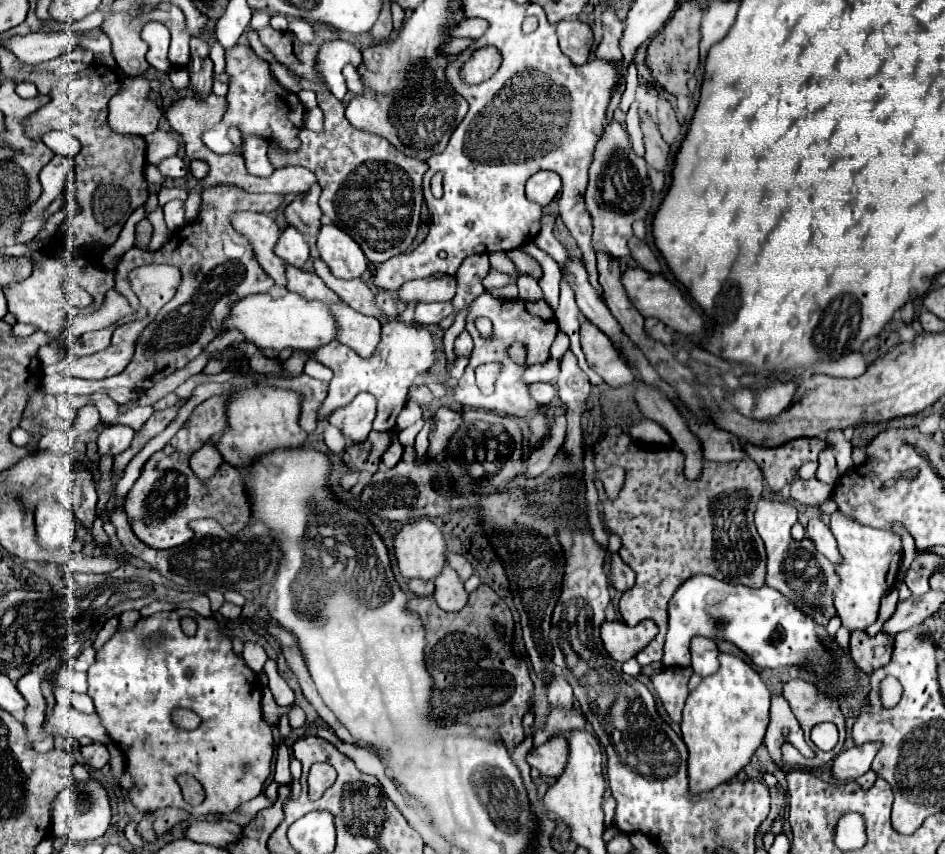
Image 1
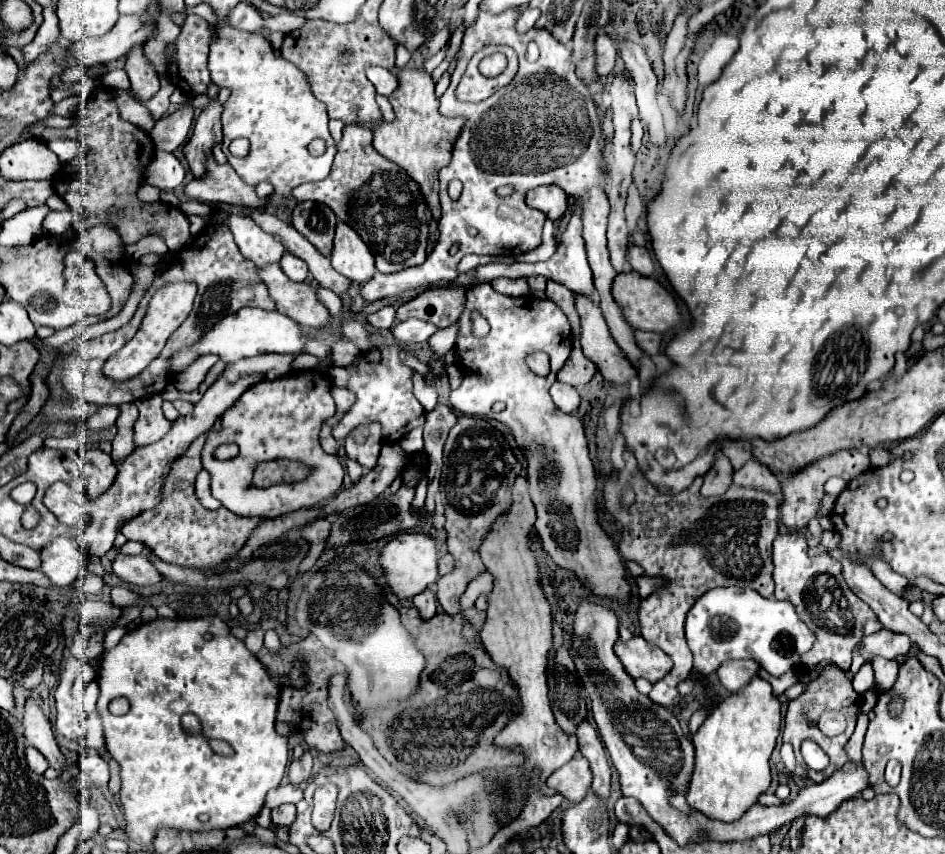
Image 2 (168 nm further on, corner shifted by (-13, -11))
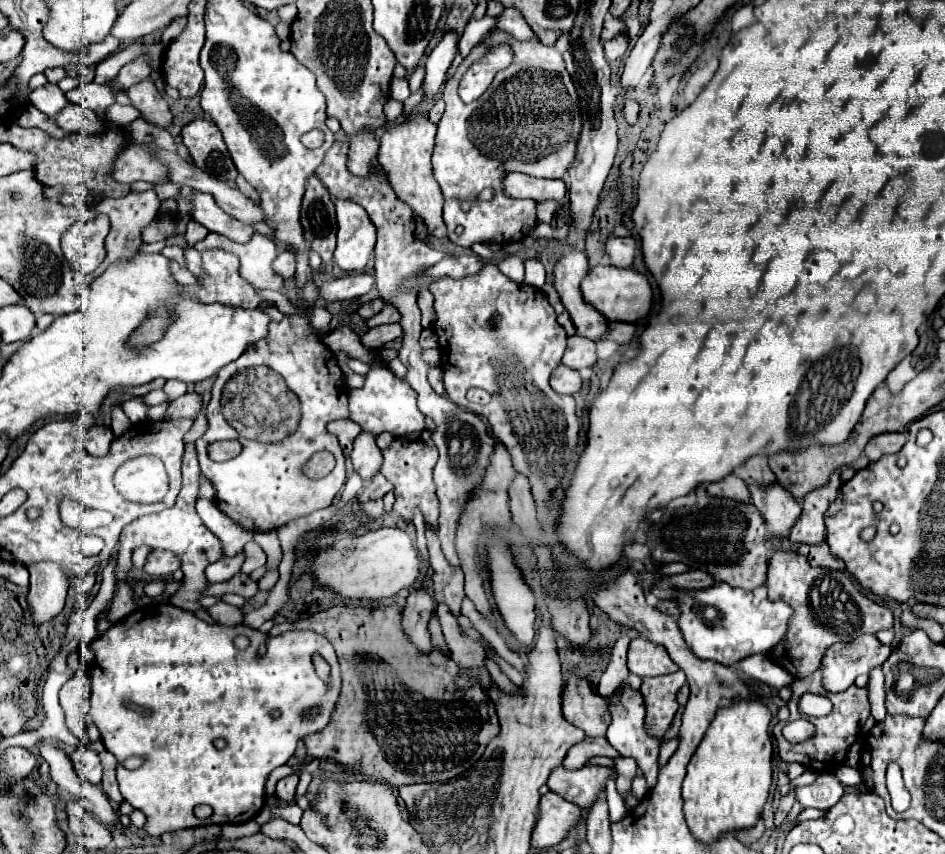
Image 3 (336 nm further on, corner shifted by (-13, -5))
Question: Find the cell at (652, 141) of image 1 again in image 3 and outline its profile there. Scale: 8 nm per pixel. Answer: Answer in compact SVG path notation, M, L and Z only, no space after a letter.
M605 19L603 23L603 31L601 31L601 41L607 41L607 39L613 39L613 35L621 33L621 31L627 31L627 27L623 25L621 19Z

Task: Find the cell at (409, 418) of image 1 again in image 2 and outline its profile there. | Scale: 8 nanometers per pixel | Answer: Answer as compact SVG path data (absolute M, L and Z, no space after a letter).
M417 427L417 429L413 429L411 433L407 433L407 435L401 439L401 447L403 447L409 455L421 451L421 449L423 449L423 427Z

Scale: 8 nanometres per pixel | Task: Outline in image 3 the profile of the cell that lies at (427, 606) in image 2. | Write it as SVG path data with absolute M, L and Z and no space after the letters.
M413 591L407 597L407 603L403 607L401 629L403 629L405 637L421 653L429 653L433 649L431 641L429 641L429 631L427 631L427 623L431 619L433 611L435 611L435 601L425 591Z

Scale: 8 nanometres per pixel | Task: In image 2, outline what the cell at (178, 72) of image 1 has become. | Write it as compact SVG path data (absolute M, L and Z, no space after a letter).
M193 95L187 97L187 103L169 115L169 119L161 119L155 123L155 127L151 129L151 139L155 143L157 149L161 151L167 151L167 153L173 153L177 147L181 147L187 139L187 133L189 133L189 125L193 121Z

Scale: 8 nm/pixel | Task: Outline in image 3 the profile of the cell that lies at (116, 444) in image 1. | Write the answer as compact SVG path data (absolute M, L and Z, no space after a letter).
M187 391L185 395L181 395L179 399L171 401L169 409L167 409L167 419L175 419L175 417L189 417L189 419L197 419L197 415L203 409L203 399L199 393L195 391Z

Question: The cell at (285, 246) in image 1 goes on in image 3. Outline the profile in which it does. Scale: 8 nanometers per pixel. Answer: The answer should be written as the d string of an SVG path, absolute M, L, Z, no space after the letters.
M279 253L277 259L273 261L275 273L279 273L283 279L291 279L295 275L295 257L291 253Z

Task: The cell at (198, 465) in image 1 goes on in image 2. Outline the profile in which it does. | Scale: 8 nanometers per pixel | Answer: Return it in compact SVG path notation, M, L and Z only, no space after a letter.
M203 469L199 475L197 475L197 483L195 483L195 493L197 493L197 499L207 507L207 509L219 509L221 503L211 495L211 489L209 489L209 473Z

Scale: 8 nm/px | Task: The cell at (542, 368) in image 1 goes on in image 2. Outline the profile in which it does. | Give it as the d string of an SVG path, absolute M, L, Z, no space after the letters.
M573 349L569 359L565 361L563 369L557 373L557 381L567 383L571 387L579 387L591 381L591 377L595 375L597 367L583 355L581 349Z

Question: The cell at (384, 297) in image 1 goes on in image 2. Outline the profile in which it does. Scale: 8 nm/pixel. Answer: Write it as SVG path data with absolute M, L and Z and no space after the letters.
M387 305L387 307L379 309L377 313L371 313L371 315L367 317L367 321L369 321L369 325L371 325L373 329L387 331L387 329L391 329L393 323L395 323L395 307Z

